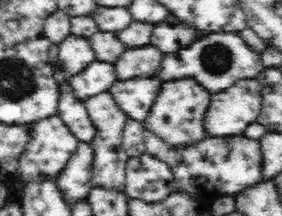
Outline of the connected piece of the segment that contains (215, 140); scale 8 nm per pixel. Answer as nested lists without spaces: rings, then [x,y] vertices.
[[[151,131],[144,132],[145,151],[150,155],[157,156],[158,159],[164,159],[174,172],[177,180],[177,191],[186,191],[194,196],[208,194],[214,198],[224,195],[235,195],[244,191],[248,187],[260,183],[264,179],[264,155],[261,150],[261,142],[258,139],[252,139],[244,135],[210,137],[199,141],[188,147],[170,147],[164,140],[154,135]]]

